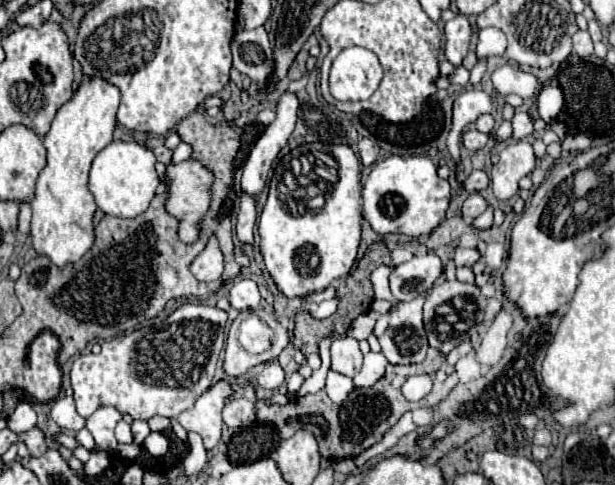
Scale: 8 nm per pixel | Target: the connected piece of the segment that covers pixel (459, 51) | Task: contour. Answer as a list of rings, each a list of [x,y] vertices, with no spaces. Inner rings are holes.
[[[455,17],[445,23],[445,39],[447,39],[445,41],[445,57],[451,63],[461,65],[463,57],[469,51],[471,35],[473,35],[473,27],[467,17]]]

